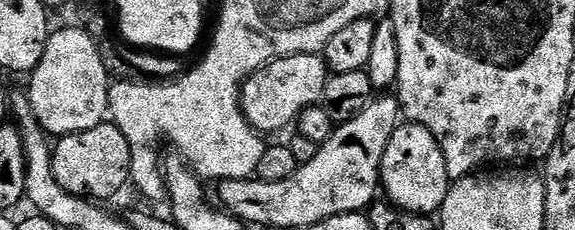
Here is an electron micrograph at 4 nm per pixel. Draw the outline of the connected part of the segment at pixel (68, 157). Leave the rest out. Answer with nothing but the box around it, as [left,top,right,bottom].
[51,121,131,201]

